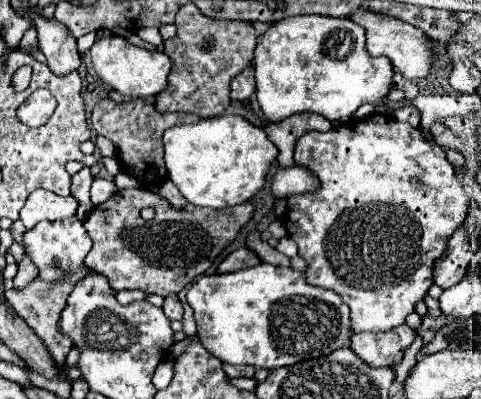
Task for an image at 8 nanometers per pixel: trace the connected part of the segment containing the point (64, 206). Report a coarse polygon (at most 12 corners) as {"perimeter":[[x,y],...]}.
{"perimeter":[[32,191],[20,211],[26,229],[76,215],[78,201]]}

